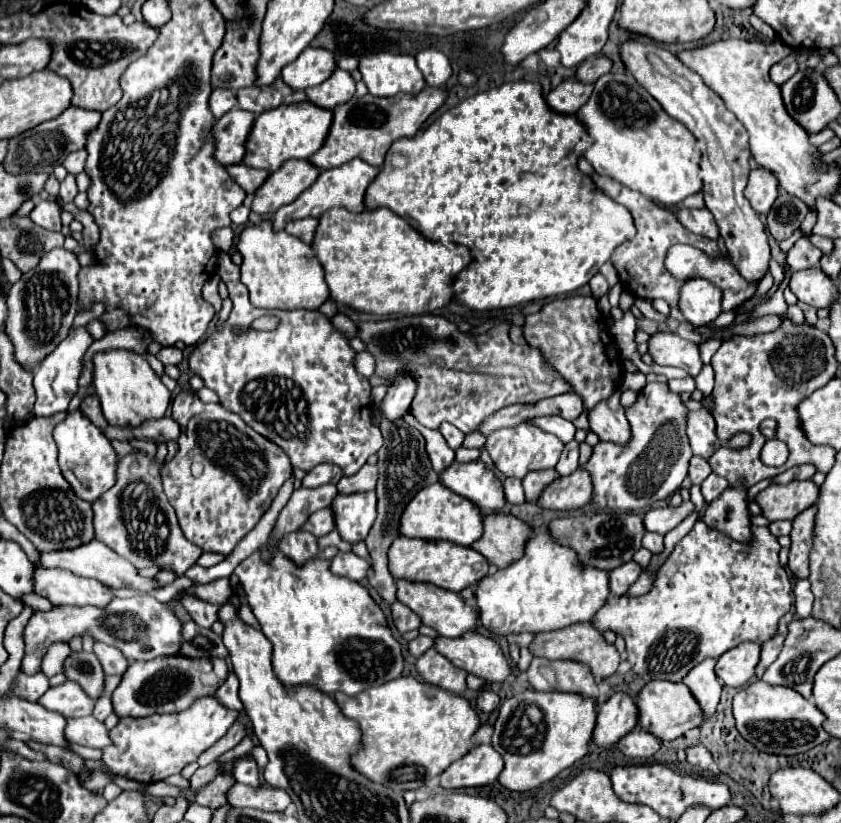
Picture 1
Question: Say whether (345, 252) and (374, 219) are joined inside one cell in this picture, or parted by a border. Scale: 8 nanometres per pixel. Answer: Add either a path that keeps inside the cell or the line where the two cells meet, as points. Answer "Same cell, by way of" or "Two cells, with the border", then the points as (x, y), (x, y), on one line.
Same cell, by way of (346, 248)

